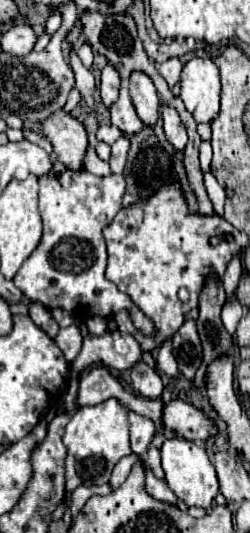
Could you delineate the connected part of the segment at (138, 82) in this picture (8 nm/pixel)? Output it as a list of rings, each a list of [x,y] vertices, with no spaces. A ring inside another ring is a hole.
[[[134,73],[130,77],[130,97],[132,97],[132,103],[142,123],[148,127],[154,127],[160,115],[160,101],[156,95],[154,83],[150,81],[148,75]]]

